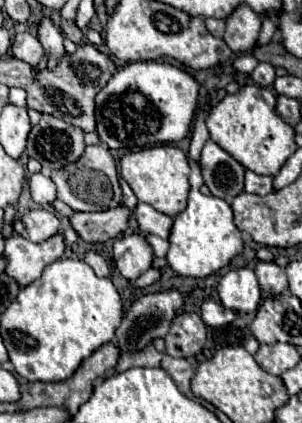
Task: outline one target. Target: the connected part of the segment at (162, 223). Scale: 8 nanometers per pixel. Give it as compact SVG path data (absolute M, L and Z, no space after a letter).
M138 202L134 208L134 216L138 220L140 230L160 236L160 238L168 238L170 234L170 226L172 226L172 218L166 214L160 214L158 210L154 210L150 204Z

